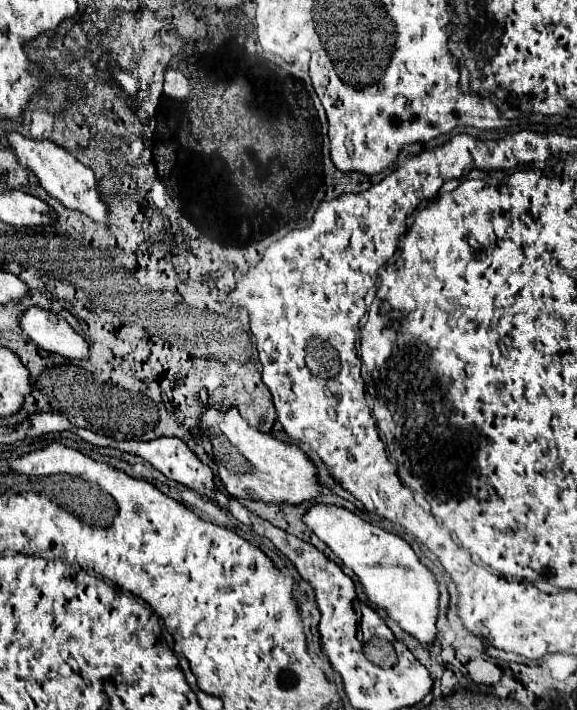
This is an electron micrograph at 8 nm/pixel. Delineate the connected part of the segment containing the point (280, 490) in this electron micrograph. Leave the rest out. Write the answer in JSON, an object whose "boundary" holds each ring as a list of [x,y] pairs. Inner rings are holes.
{"boundary":[[[205,389],[199,391],[197,401],[201,405],[197,429],[203,437],[209,437],[209,443],[203,443],[203,449],[215,463],[219,463],[217,471],[221,485],[231,497],[261,499],[267,503],[289,501],[299,505],[321,493],[321,487],[315,481],[315,465],[297,445],[285,445],[271,435],[249,427],[235,407],[217,411],[207,403]]]}

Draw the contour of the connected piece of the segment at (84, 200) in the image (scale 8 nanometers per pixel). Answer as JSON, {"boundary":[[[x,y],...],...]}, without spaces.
{"boundary":[[[5,131],[7,143],[13,149],[17,161],[21,167],[25,167],[27,171],[31,171],[39,185],[59,203],[63,203],[69,209],[77,209],[85,215],[89,215],[93,221],[105,221],[107,217],[107,205],[99,199],[99,191],[97,191],[97,183],[95,183],[95,175],[89,167],[85,167],[83,163],[79,163],[67,149],[59,147],[57,143],[49,141],[49,139],[27,139],[17,131]]]}

